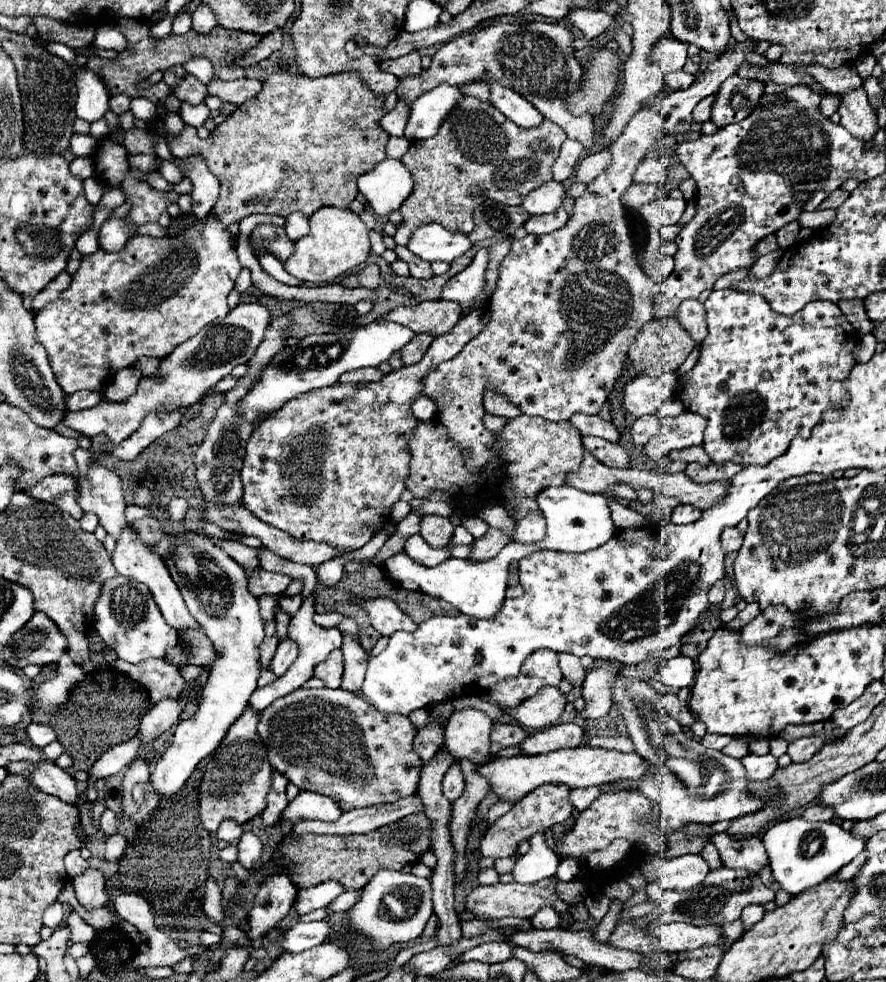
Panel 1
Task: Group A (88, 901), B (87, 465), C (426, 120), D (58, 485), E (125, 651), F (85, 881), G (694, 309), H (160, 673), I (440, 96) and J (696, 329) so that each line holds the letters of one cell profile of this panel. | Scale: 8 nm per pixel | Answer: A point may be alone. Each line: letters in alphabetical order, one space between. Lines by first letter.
A F
B
C I
D
E
G J
H

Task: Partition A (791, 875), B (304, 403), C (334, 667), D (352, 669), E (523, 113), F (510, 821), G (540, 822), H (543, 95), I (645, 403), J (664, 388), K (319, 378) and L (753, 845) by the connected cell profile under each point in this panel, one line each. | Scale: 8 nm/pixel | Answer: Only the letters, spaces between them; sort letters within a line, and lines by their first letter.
A
B
C
D
E
F G
H
I J
K
L

